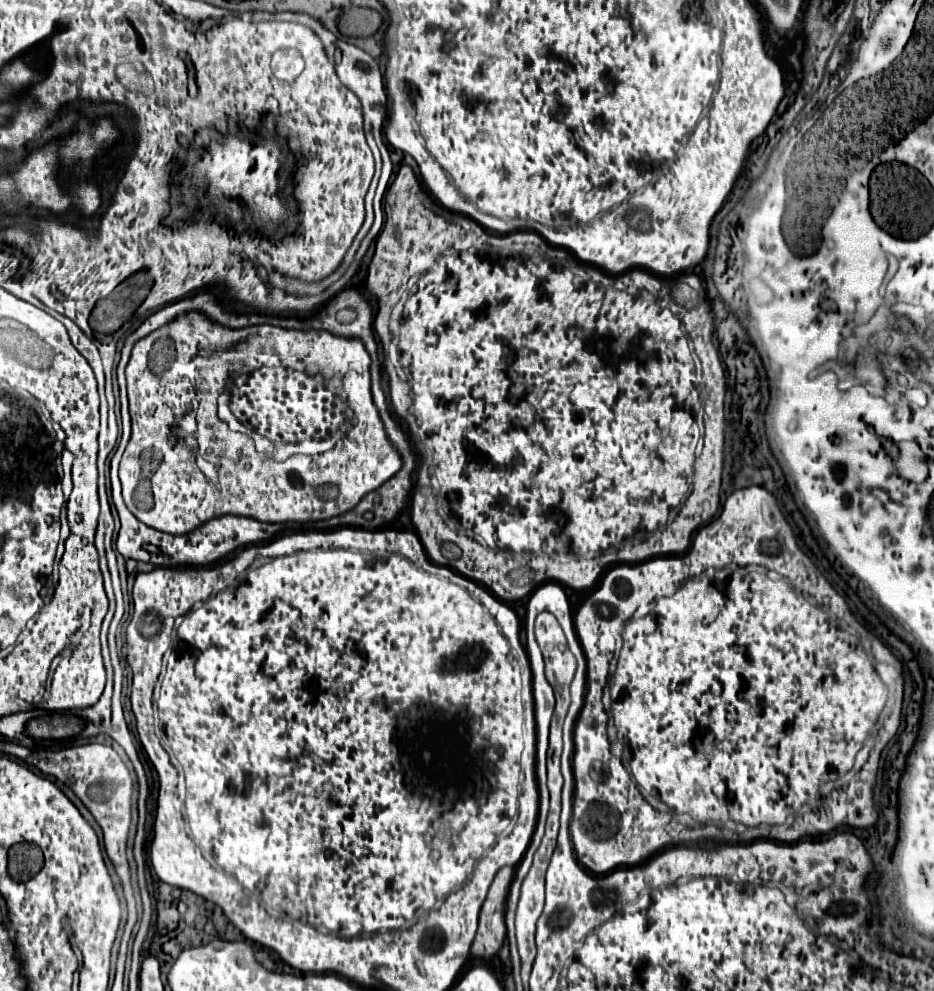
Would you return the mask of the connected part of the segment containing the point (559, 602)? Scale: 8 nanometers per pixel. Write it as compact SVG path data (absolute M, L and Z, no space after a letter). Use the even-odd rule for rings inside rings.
M547 583L539 587L529 597L529 609L533 609L533 613L529 611L529 617L533 617L533 621L541 611L551 611L559 619L563 629L573 629L573 613L571 613L567 595L563 587L557 583Z

